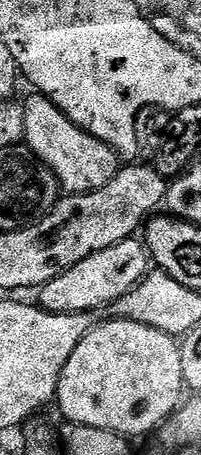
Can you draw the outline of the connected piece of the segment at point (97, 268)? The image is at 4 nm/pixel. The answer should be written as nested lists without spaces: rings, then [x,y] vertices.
[[[137,239],[121,241],[115,247],[107,247],[107,251],[95,251],[95,255],[87,255],[83,263],[75,263],[75,267],[63,271],[63,275],[42,285],[39,290],[39,305],[48,313],[101,311],[127,295],[127,291],[134,289],[150,271],[151,258],[144,244]]]

